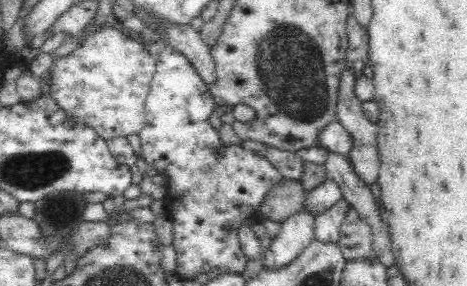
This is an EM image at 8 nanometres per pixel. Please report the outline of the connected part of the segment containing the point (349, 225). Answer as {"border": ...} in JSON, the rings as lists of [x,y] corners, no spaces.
{"border":[[[348,206],[339,229],[337,244],[347,262],[373,257],[373,239],[370,226],[358,214],[358,210],[354,206]]]}

